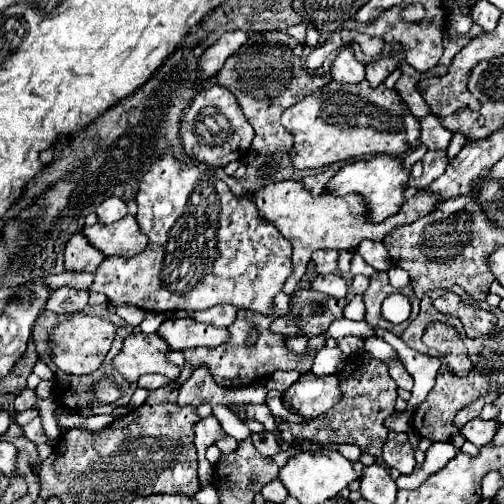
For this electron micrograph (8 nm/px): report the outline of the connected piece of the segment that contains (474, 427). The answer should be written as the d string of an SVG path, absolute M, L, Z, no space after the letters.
M475 418L475 420L471 420L471 422L467 422L463 426L461 434L469 442L473 442L475 446L481 448L481 446L485 446L485 444L489 444L493 440L497 428L499 428L499 422L497 420L481 420L481 418Z

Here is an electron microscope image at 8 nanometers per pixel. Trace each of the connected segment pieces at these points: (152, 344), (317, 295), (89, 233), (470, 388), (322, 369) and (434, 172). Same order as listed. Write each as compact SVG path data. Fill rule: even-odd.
M131 334L123 342L123 350L115 356L113 366L125 380L135 382L141 374L157 372L169 380L177 380L181 368L167 360L169 346L157 334Z
M299 288L291 294L291 310L271 324L271 332L289 336L319 336L333 320L343 318L347 298L333 298L311 288Z
M127 214L125 218L113 222L111 226L105 226L105 224L85 226L83 234L105 256L111 256L111 254L135 256L143 252L147 246L147 236L141 232L137 218L133 214Z
M442 363L436 378L435 388L429 392L425 402L417 408L417 412L413 416L415 432L419 436L429 436L431 442L447 442L447 440L451 440L451 436L457 432L457 428L453 426L455 412L459 412L467 404L475 402L477 398L479 398L479 394L477 394L477 384L473 384L473 376L467 376L465 380L455 380L454 382L454 377L451 371L448 370L447 363ZM456 382L459 382L459 384L456 384Z
M335 346L335 348L321 348L313 360L313 368L311 372L313 374L337 374L343 370L345 366L345 356L341 354L341 350Z
M429 150L423 156L423 174L417 180L411 180L409 184L415 188L427 188L433 180L437 180L437 176L441 176L441 172L445 172L449 164L447 152L445 150Z

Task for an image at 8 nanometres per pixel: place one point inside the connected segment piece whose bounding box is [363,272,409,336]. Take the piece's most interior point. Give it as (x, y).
(379, 288)

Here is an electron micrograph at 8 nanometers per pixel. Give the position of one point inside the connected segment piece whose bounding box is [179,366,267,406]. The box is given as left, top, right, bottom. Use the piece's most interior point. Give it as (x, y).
(200, 389)

